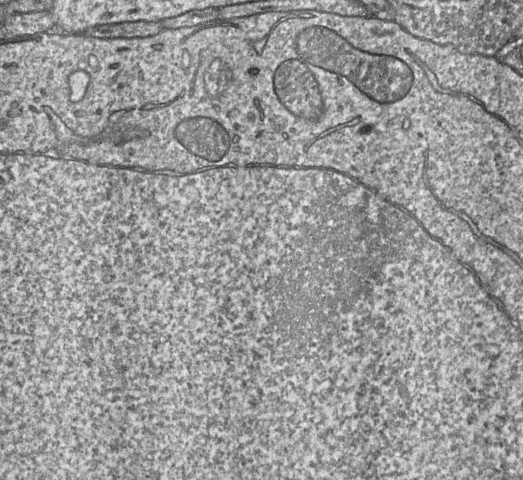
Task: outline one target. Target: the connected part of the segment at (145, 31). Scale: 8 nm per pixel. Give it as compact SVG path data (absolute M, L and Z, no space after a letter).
M135 21L101 25L87 29L83 34L96 38L137 38L153 36L162 31L161 22Z

